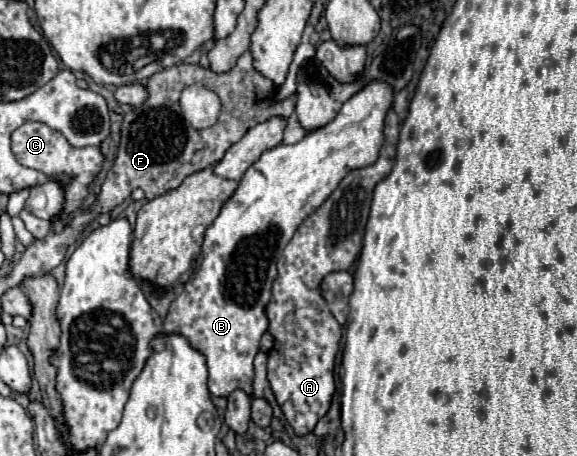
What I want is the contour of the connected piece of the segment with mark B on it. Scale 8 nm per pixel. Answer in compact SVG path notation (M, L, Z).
M368 84L366 88L362 88L362 92L354 94L342 106L338 116L330 124L326 124L326 128L318 128L306 134L298 144L280 144L272 150L266 150L260 160L246 170L238 188L224 202L218 218L206 230L198 268L174 298L170 312L164 318L164 332L184 336L194 350L204 354L210 372L208 390L212 396L228 398L234 390L252 394L252 360L258 354L260 338L268 328L266 304L270 300L272 280L276 276L276 262L302 220L310 216L310 212L314 212L330 196L330 192L334 192L346 172L374 164L382 146L384 114L390 104L392 92L390 88L386 88L386 84Z

